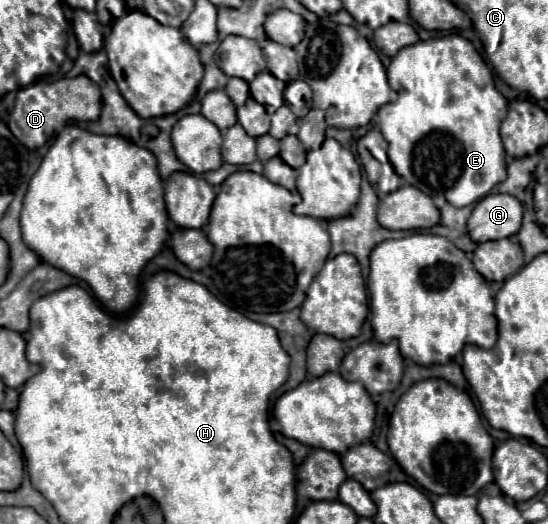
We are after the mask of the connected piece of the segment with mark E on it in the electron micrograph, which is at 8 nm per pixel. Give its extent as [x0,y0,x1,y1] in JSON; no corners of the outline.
[373,34,508,206]

